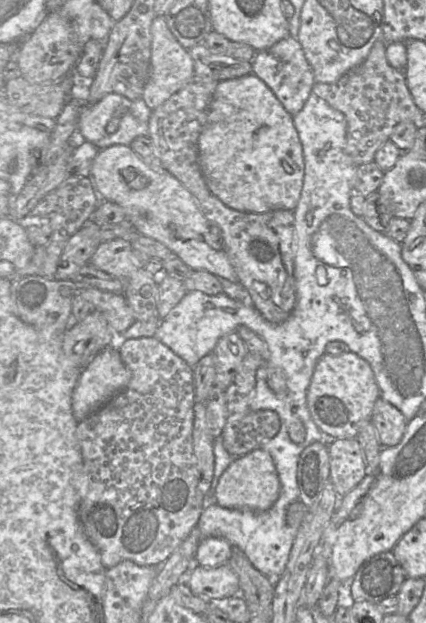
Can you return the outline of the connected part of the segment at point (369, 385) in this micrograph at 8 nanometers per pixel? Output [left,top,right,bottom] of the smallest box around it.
[307,352,380,439]

